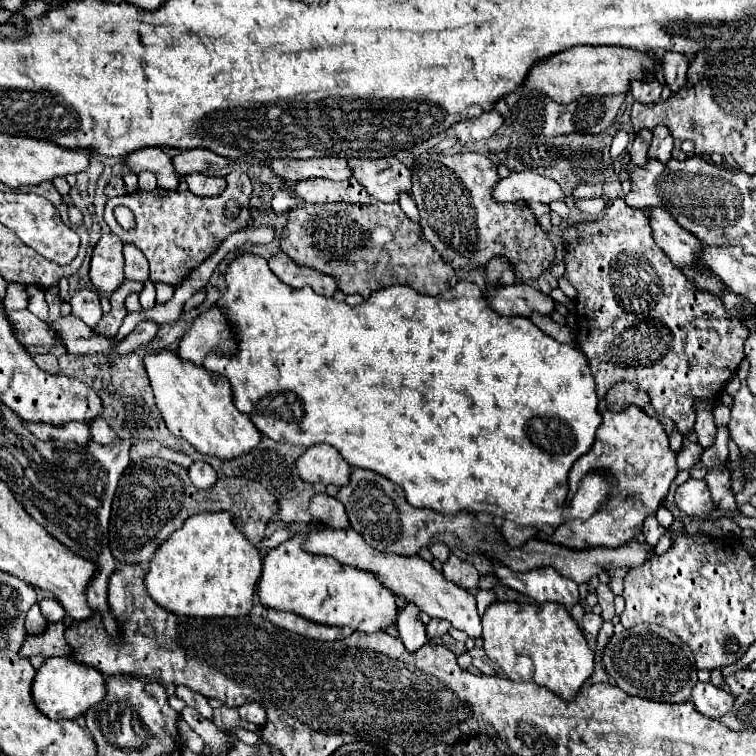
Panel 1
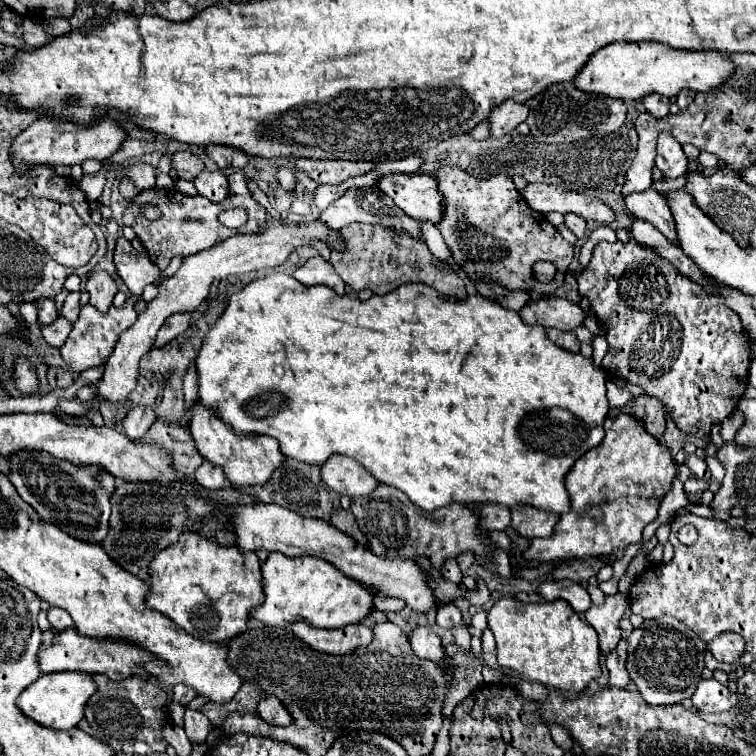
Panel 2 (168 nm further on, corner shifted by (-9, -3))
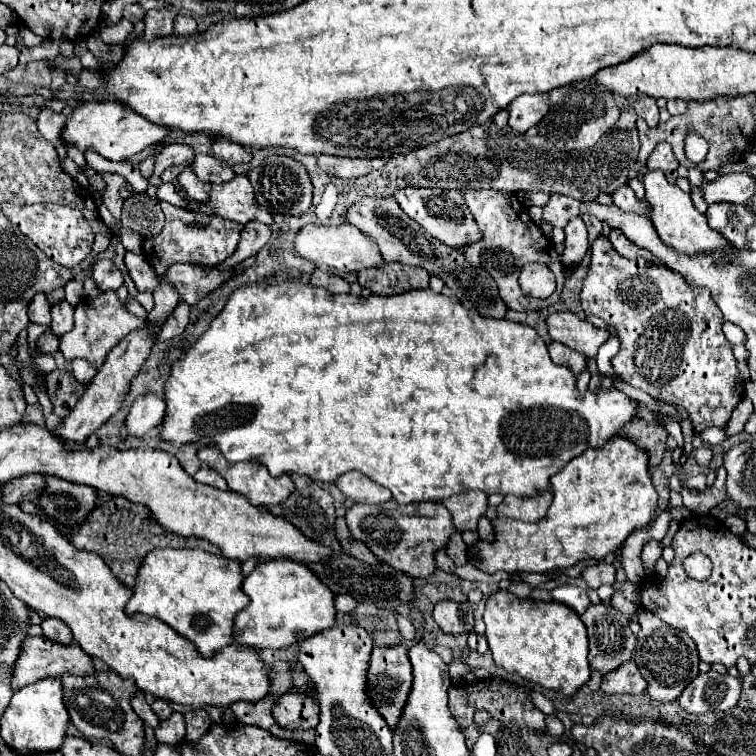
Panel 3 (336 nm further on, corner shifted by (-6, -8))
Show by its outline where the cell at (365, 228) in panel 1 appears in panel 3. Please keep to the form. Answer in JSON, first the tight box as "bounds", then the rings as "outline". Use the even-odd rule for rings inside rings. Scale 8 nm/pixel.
{"bounds":[357,262,429,296],"outline":[[[399,262],[385,264],[381,270],[359,270],[357,282],[363,288],[371,288],[373,294],[389,296],[409,290],[421,290],[429,286],[429,274],[417,266],[401,266]]]}

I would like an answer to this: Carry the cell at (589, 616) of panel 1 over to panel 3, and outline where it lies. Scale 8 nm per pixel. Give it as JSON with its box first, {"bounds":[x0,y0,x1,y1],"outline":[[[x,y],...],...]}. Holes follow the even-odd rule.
{"bounds":[581,604,635,676],"outline":[[[593,604],[589,610],[581,616],[583,624],[587,626],[587,636],[589,636],[589,664],[593,670],[601,672],[603,676],[617,670],[617,666],[625,664],[631,660],[633,650],[635,650],[635,636],[629,630],[629,618],[615,610],[609,604]]]}

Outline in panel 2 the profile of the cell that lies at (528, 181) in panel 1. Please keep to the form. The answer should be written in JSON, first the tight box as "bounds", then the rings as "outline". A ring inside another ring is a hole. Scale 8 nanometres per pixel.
{"bounds":[522,183,614,223],"outline":[[[530,183],[526,191],[522,193],[524,201],[528,203],[530,209],[538,213],[576,213],[584,217],[586,221],[598,221],[598,223],[612,223],[614,221],[614,211],[600,203],[594,197],[586,197],[584,193],[576,191],[564,191],[556,185],[544,185],[544,183]]]}

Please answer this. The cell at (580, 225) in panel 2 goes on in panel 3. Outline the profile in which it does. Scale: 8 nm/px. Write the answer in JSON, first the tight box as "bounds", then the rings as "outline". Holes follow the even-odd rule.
{"bounds":[561,218,589,268],"outline":[[[573,218],[567,226],[565,226],[565,250],[561,254],[561,264],[569,266],[569,268],[577,268],[581,264],[581,260],[587,254],[589,242],[587,242],[587,228],[585,222],[581,218]]]}

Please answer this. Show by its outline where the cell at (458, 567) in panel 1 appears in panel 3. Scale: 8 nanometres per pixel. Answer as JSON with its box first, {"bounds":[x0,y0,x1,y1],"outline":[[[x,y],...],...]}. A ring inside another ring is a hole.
{"bounds":[447,532,467,566],"outline":[[[455,532],[451,538],[449,538],[449,544],[447,544],[447,556],[455,562],[455,566],[463,566],[467,564],[467,544],[463,542],[461,538],[461,532]]]}

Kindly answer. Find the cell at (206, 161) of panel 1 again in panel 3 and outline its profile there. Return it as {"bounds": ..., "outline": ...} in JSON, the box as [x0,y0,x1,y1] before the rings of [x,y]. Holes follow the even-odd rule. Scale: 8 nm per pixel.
{"bounds":[213,138,253,166],"outline":[[[217,138],[215,140],[215,144],[213,144],[213,156],[229,162],[231,166],[235,166],[235,164],[247,164],[253,158],[249,154],[249,150],[245,150],[243,146],[239,146],[239,144],[231,142],[231,140],[225,140],[225,138]]]}

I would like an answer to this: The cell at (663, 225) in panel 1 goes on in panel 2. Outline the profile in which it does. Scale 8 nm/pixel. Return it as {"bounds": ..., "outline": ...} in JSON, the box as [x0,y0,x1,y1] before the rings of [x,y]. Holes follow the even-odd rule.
{"bounds":[626,187,676,243],"outline":[[[652,187],[642,193],[630,193],[626,197],[626,207],[636,219],[644,219],[652,223],[668,241],[676,243],[676,223],[672,211],[666,203],[666,197],[654,191]]]}

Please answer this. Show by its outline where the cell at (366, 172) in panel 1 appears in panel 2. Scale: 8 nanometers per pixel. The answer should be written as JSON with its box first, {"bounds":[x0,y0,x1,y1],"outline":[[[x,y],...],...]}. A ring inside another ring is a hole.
{"bounds":[378,173,442,223],"outline":[[[390,173],[378,179],[378,189],[392,197],[392,201],[412,219],[426,219],[438,223],[442,217],[442,197],[436,191],[436,179],[420,173]]]}

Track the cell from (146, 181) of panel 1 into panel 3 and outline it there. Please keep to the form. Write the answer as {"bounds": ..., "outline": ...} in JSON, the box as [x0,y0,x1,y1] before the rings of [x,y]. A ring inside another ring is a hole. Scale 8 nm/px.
{"bounds":[153,144,195,176],"outline":[[[169,144],[169,146],[157,156],[153,174],[155,174],[155,176],[161,176],[163,170],[167,170],[169,166],[173,166],[173,164],[189,164],[193,158],[195,158],[193,146],[187,146],[187,144]]]}

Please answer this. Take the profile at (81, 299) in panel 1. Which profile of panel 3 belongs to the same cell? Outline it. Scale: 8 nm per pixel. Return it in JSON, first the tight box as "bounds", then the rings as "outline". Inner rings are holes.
{"bounds":[91,258,123,292],"outline":[[[99,258],[93,268],[91,268],[91,276],[95,278],[97,286],[105,292],[105,290],[117,290],[123,284],[123,274],[121,270],[113,264],[113,260],[107,258]]]}

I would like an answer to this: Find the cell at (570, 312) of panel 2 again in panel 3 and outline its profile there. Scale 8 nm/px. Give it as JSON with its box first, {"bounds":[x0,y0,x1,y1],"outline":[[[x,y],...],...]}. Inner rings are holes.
{"bounds":[547,312,611,358],"outline":[[[571,312],[551,314],[547,326],[555,342],[561,342],[571,350],[577,350],[587,358],[595,358],[599,346],[605,344],[611,336],[605,328],[595,328],[593,324],[577,318]]]}

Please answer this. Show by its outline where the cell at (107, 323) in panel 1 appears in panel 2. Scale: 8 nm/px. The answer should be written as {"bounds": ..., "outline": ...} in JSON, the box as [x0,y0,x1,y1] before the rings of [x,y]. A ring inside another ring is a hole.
{"bounds":[60,295,140,373],"outline":[[[132,295],[132,297],[126,299],[124,307],[120,307],[120,309],[110,307],[106,315],[94,311],[92,305],[86,305],[86,307],[80,309],[80,317],[78,317],[78,321],[74,323],[72,333],[68,335],[66,343],[60,347],[62,359],[70,365],[72,371],[82,373],[84,369],[94,367],[94,365],[100,365],[106,357],[110,357],[112,349],[116,347],[116,341],[118,341],[120,333],[126,331],[130,325],[134,325],[134,321],[136,321],[136,317],[138,317],[138,313],[134,311],[134,305],[136,305],[138,299],[140,299],[140,297],[134,297],[134,295]]]}

